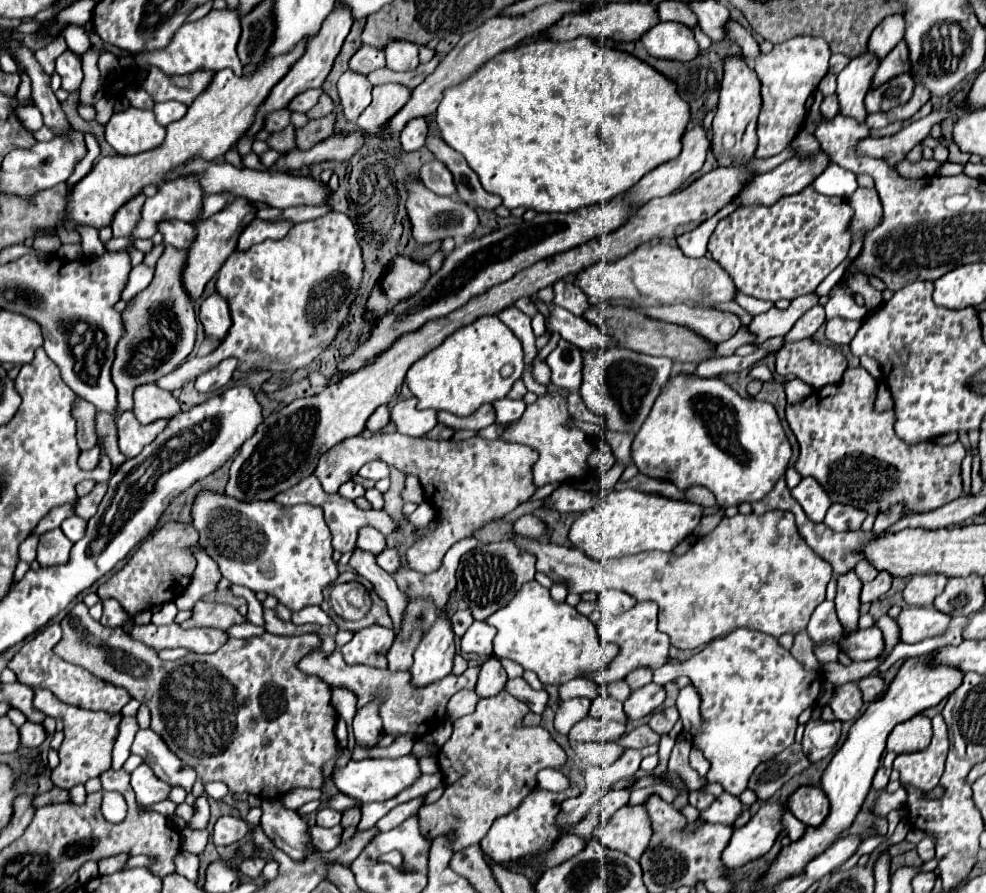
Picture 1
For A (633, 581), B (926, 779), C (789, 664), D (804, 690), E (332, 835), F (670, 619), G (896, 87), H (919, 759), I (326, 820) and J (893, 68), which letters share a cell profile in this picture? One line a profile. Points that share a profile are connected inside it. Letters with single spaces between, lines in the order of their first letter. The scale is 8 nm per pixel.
A F
B H
C D
E
G
I
J

